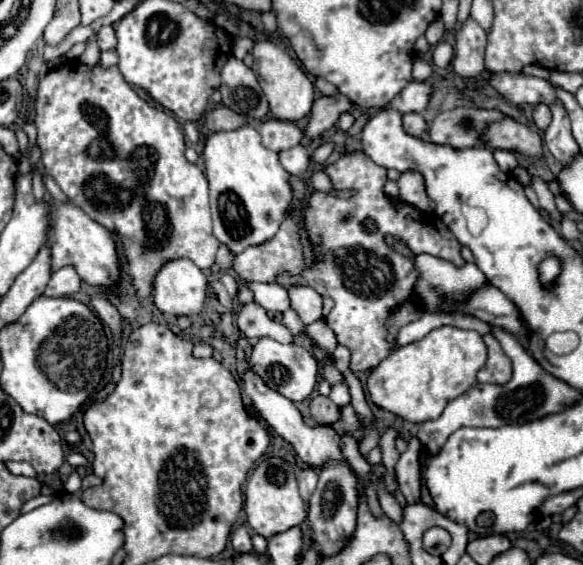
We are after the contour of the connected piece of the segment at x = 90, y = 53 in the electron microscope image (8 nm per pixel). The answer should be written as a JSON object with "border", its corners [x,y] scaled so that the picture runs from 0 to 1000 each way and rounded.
{"border":[[[156,65],[156,69],[149,69],[149,87],[146,87],[146,94],[136,101],[136,108],[160,115],[160,112],[170,108],[170,97],[173,97],[173,90],[170,90],[170,83],[166,83],[166,73],[163,73],[163,65]]]}

